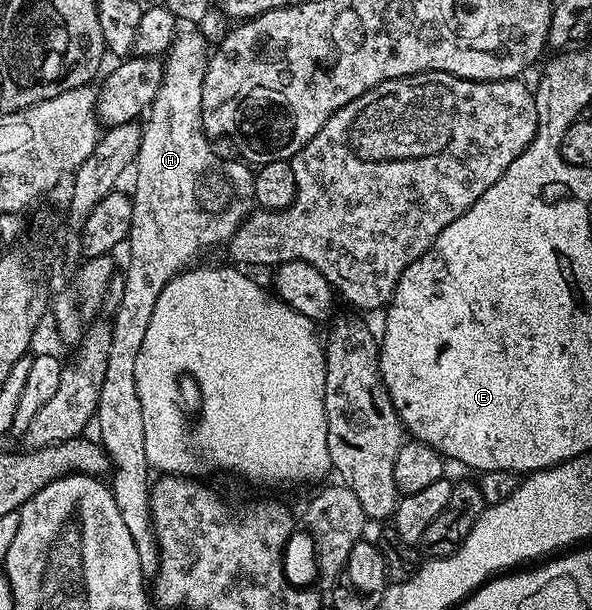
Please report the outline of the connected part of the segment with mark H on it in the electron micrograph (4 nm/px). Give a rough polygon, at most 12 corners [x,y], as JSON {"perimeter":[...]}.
{"perimeter":[[179,29],[132,167],[130,259],[97,441],[143,575],[159,566],[136,356],[160,292],[255,209],[202,128]]}

